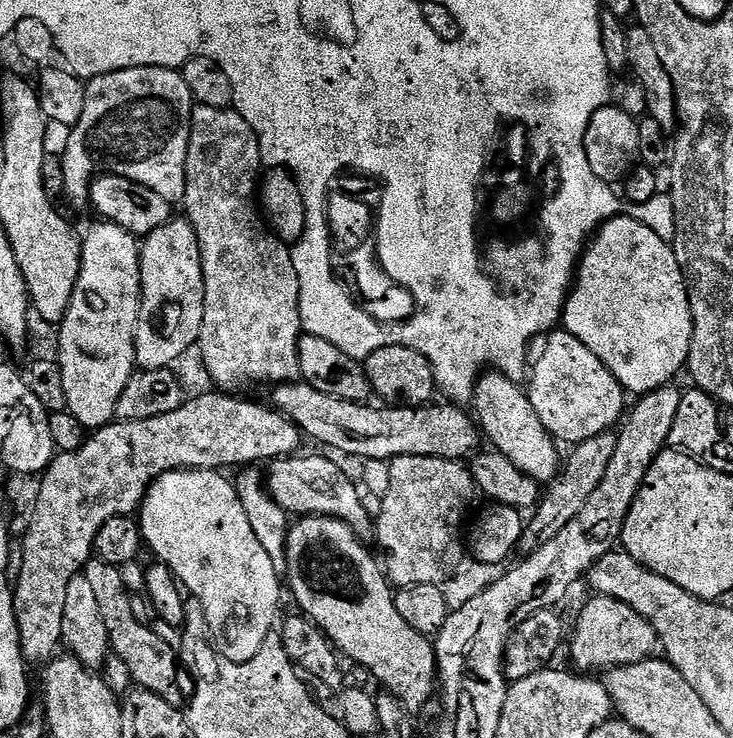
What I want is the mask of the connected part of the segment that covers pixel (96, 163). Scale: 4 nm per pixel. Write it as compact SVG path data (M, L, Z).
M127 68L126 70L118 70L110 74L95 76L93 80L87 81L86 110L82 110L82 118L76 123L76 127L67 133L68 145L64 148L64 188L68 191L68 196L72 199L73 206L85 209L89 207L92 182L100 173L130 178L134 183L154 190L154 194L162 194L162 198L173 202L183 201L184 195L186 194L186 170L184 167L188 161L193 107L194 101L190 94L190 86L186 86L183 71L175 68Z

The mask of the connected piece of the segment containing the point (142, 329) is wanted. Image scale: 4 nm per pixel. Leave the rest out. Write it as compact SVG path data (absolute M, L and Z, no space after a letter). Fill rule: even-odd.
M173 218L158 226L150 235L143 237L140 246L140 273L142 274L142 302L140 321L136 331L136 367L140 370L171 369L175 360L180 360L188 351L197 347L202 322L204 321L204 271L202 254L198 246L198 234L192 221L187 218Z

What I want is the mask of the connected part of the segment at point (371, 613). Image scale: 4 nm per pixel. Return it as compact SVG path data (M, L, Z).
M306 516L297 519L288 529L288 571L292 596L301 613L313 620L345 657L372 671L387 691L393 692L408 709L417 710L428 704L438 692L436 649L433 641L414 626L408 626L398 614L393 585L385 569L372 557L365 541L346 522L333 516Z

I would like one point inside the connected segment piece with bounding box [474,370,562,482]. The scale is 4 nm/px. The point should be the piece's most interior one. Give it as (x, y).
(504, 415)

